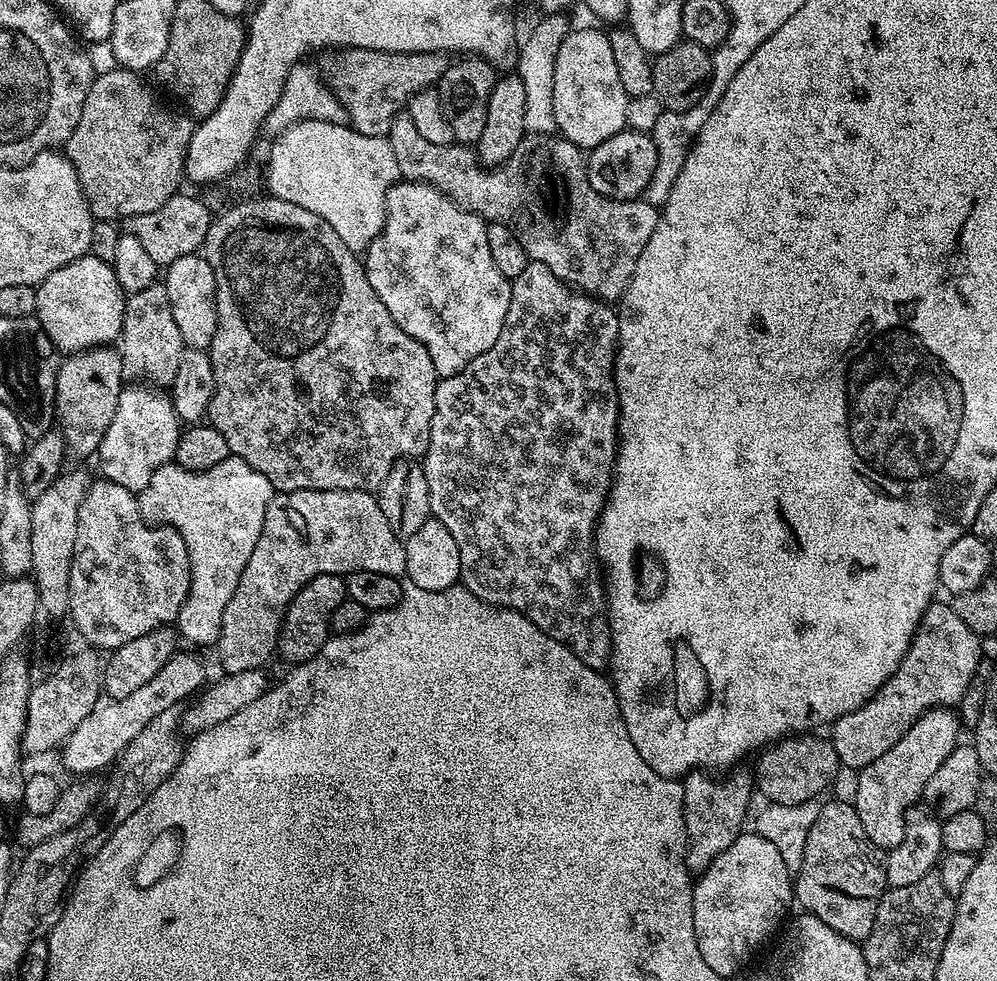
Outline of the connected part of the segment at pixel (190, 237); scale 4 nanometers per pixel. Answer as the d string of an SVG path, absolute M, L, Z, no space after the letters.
M184 195L172 196L166 202L162 202L158 210L150 210L150 214L138 214L123 221L123 231L138 238L139 245L146 250L157 266L172 264L178 258L199 253L204 247L208 227L214 219L213 213L208 213L208 208L202 201Z

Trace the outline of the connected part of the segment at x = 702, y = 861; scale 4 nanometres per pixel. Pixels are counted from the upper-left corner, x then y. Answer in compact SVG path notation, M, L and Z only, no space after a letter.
M697 770L689 772L682 780L684 823L688 825L688 838L692 843L686 852L686 863L689 873L692 874L703 872L714 858L718 858L718 854L722 854L722 850L726 850L736 841L741 831L739 812L744 812L748 808L746 785L736 785L732 780L715 780L712 776L715 775L704 770Z

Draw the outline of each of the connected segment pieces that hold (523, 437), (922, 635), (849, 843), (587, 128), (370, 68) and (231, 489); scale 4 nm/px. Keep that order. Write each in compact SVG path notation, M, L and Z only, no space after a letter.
M529 262L526 270L522 270L515 280L520 283L520 296L510 294L510 310L506 310L506 322L500 335L503 341L500 352L496 352L495 346L490 346L486 353L492 356L492 360L484 360L480 368L484 368L484 376L492 380L492 388L508 388L508 396L512 396L508 404L500 404L500 400L504 400L504 392L492 395L492 416L520 416L520 506L516 506L514 500L512 504L506 502L506 494L496 500L492 488L486 484L472 484L476 480L476 472L470 472L470 438L480 432L480 406L466 406L460 400L464 382L445 376L436 386L430 442L428 451L422 457L430 510L434 519L450 530L450 538L454 538L458 546L459 583L463 588L497 608L512 608L515 612L524 609L547 636L571 648L578 659L586 662L586 666L604 670L609 667L612 658L612 631L607 615L601 614L606 604L606 584L599 567L588 568L588 563L594 560L594 551L588 545L589 525L598 513L600 488L596 488L596 500L588 500L588 496L592 496L592 488L588 488L588 484L584 484L584 496L580 496L576 476L548 480L548 472L536 472L536 464L532 464L532 460L524 460L524 456L532 456L540 440L544 440L544 444L552 444L548 436L560 436L560 428L564 428L564 436L568 436L568 444L572 444L572 452L564 452L564 456L612 456L615 409L610 404L598 406L596 401L600 396L602 398L602 368L607 363L613 363L613 353L620 342L620 328L610 328L608 318L596 320L596 316L580 312L564 312L562 318L542 318L542 326L528 328L528 324L524 324L526 314L546 310L546 307L555 304L562 284L547 266L535 262Z
M934 602L920 619L912 645L898 670L858 710L842 714L830 725L830 739L845 769L870 766L886 750L899 745L902 734L931 708L956 706L968 692L980 664L981 637L953 610L951 603Z
M840 800L825 803L818 818L814 818L814 826L810 826L810 834L806 834L802 866L794 880L795 903L847 940L863 942L874 930L876 907L888 884L884 861L881 849L866 838L862 818L858 818L851 803L843 804Z
M580 28L568 32L554 62L551 97L559 135L581 150L597 148L606 138L625 131L630 98L622 90L614 50L603 31Z
M346 48L329 56L332 57L325 62L323 71L345 108L355 109L355 104L364 108L375 92L388 92L388 112L392 116L399 112L401 115L414 94L436 85L450 63L443 52L379 52L369 48Z
M231 454L205 472L187 472L174 462L163 464L138 494L140 515L145 521L174 529L186 544L190 586L174 621L175 631L183 639L185 636L200 648L215 645L220 637L222 610L226 610L226 602L234 595L246 562L250 562L273 495L273 486L262 473Z

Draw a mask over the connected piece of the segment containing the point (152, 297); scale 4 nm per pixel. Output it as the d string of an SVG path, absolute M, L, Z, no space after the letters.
M152 283L148 289L138 290L127 297L118 351L129 377L143 378L156 386L171 386L184 349L184 339L182 334L178 334L163 283Z

